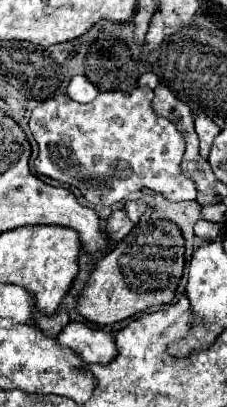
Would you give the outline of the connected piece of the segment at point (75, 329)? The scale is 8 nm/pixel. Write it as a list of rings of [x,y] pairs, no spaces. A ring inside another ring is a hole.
[[[68,323],[56,337],[58,345],[72,349],[84,363],[108,363],[116,357],[114,335],[102,329],[86,327],[86,323]]]

